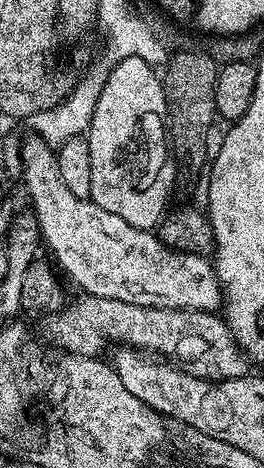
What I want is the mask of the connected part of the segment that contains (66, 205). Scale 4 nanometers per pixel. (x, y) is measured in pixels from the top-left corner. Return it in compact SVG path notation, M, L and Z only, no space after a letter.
M29 135L27 137L29 138L21 145L21 169L25 172L25 189L29 192L30 203L33 204L31 211L37 219L37 225L41 231L44 244L49 244L50 251L57 256L58 262L56 261L56 264L58 266L61 264L65 268L66 275L81 288L81 291L84 291L92 297L119 299L123 303L135 303L136 305L158 305L159 307L171 307L172 309L208 309L210 311L217 311L222 308L223 286L217 277L214 262L208 256L200 253L185 253L182 249L172 249L170 245L165 245L161 241L160 236L156 232L140 229L138 225L127 223L127 219L123 219L119 215L115 215L111 211L99 207L88 197L74 195L70 188L67 187L67 183L63 183L63 175L59 175L59 163L57 162L55 149L45 143L39 136Z

